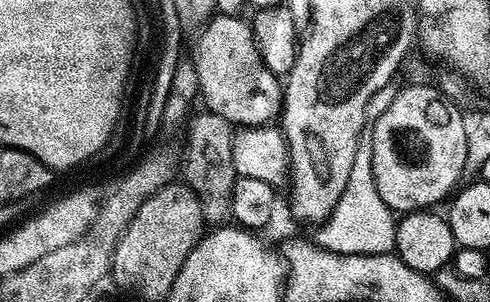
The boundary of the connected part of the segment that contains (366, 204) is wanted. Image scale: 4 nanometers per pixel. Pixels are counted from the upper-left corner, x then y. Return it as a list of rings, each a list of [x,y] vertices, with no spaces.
[[[365,126],[358,142],[358,154],[354,154],[354,167],[350,170],[350,182],[346,182],[346,190],[342,198],[338,198],[338,204],[334,206],[328,219],[317,227],[320,229],[317,230],[314,240],[323,251],[338,256],[381,256],[383,252],[392,252],[395,249],[398,220],[392,209],[386,206],[386,202],[382,202],[382,194],[378,194],[378,186],[374,182],[373,154],[374,134],[371,127]]]

